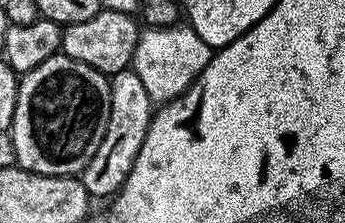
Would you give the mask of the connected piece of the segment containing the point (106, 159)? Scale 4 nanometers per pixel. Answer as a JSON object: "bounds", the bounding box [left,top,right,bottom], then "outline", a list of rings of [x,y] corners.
{"bounds":[81,69,153,200],"outline":[[[132,69],[110,76],[111,104],[109,105],[109,125],[105,125],[105,137],[101,145],[97,145],[97,153],[93,153],[93,161],[85,165],[81,172],[81,181],[85,185],[88,196],[106,200],[119,191],[133,169],[133,161],[137,161],[137,153],[141,151],[141,141],[145,141],[145,133],[151,124],[153,102],[146,92],[144,82]]]}

